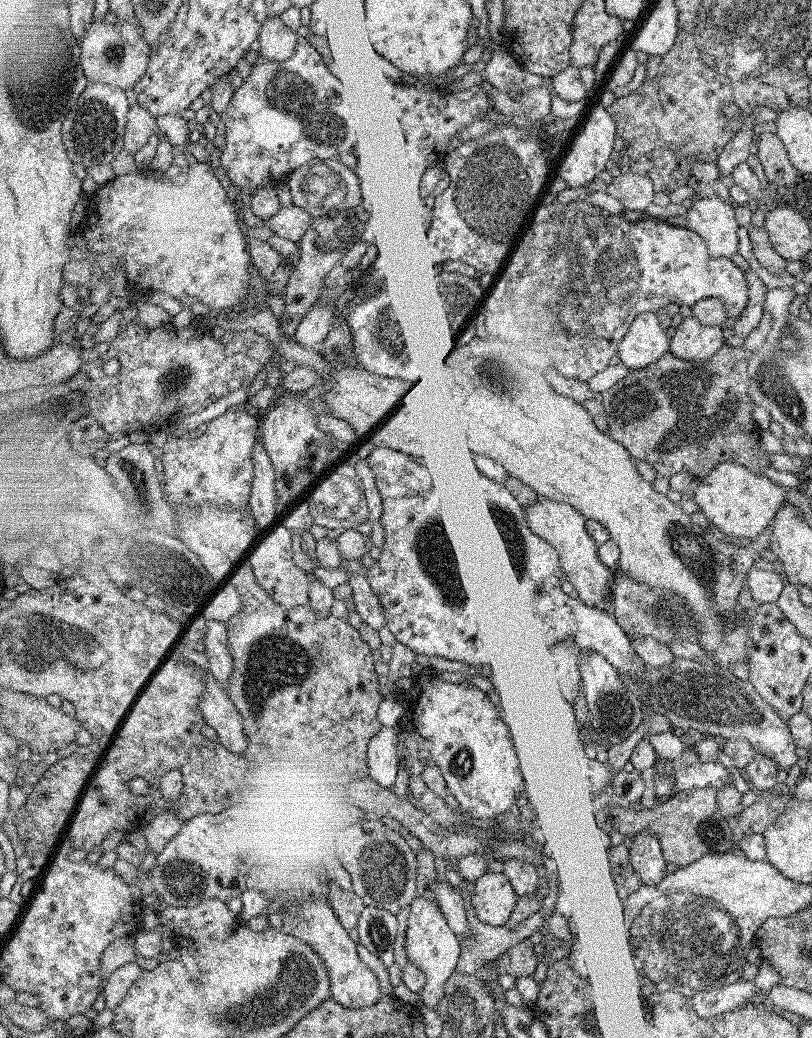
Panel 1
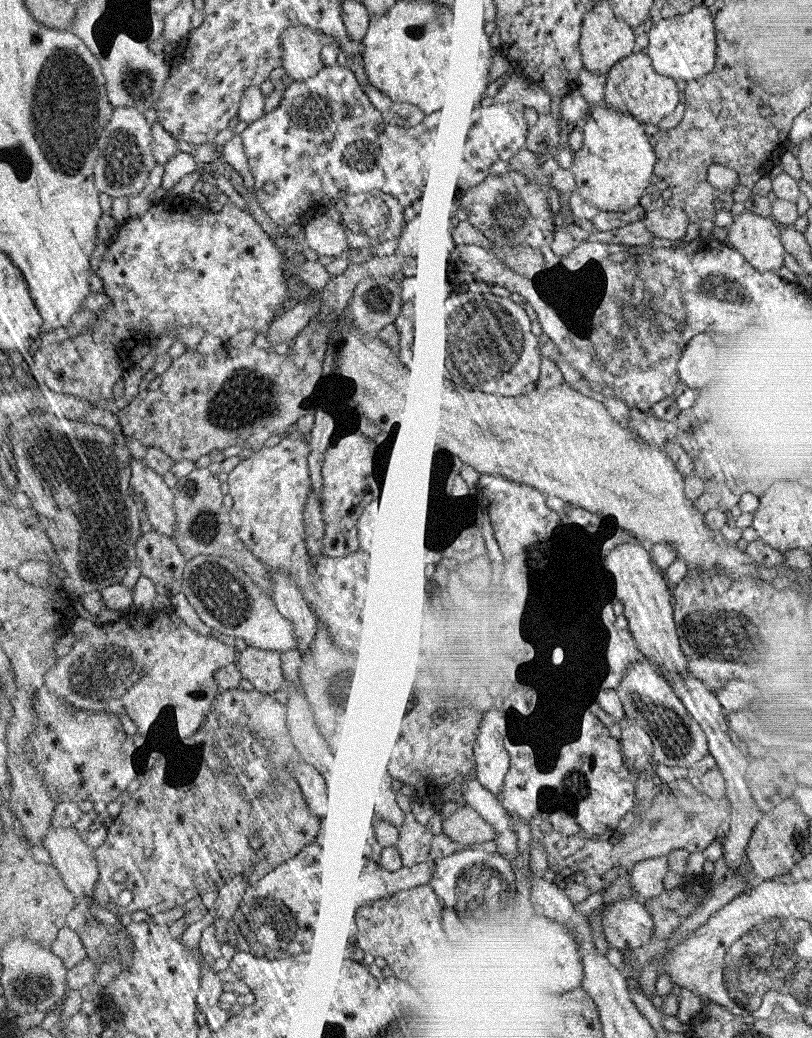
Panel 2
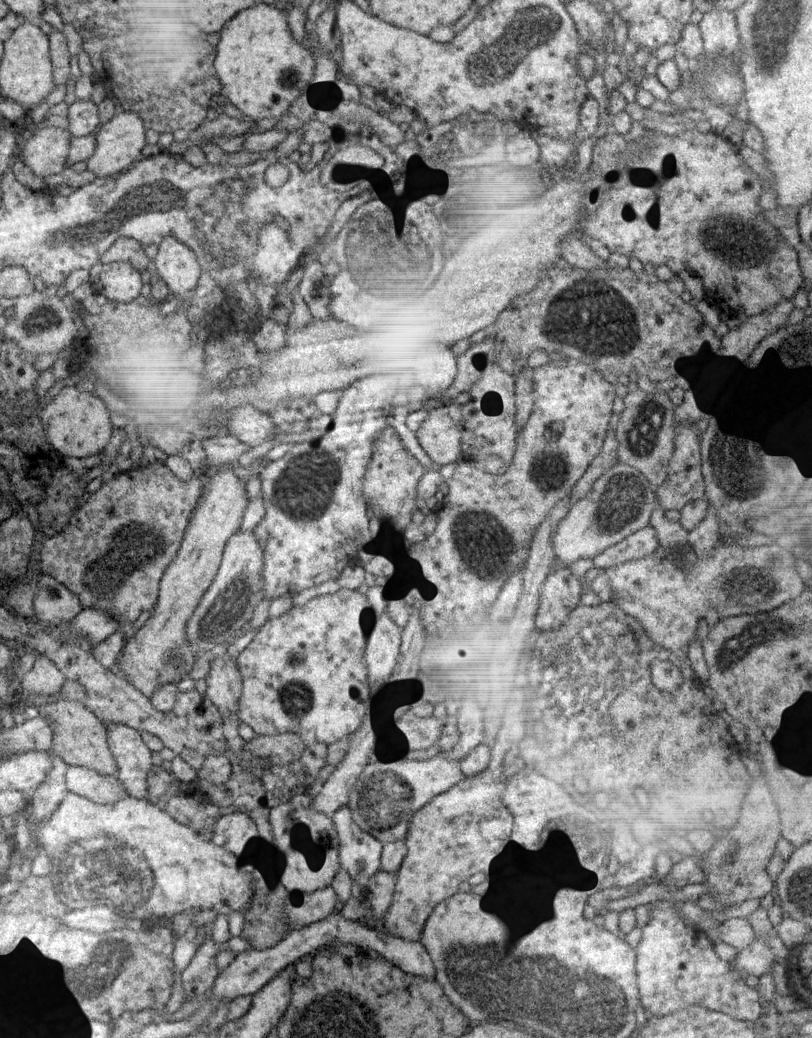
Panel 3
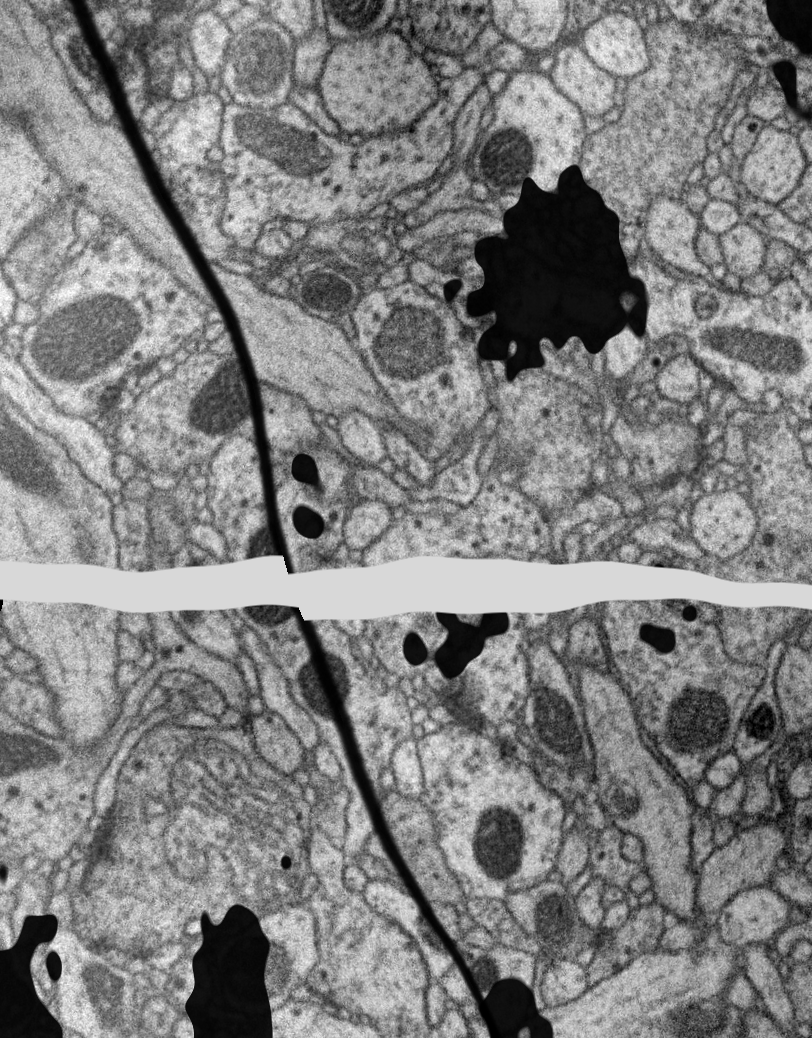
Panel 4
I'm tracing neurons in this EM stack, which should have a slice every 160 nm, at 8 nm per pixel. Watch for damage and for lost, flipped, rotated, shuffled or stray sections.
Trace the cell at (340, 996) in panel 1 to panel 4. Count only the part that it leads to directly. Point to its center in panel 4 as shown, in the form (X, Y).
(369, 964)

